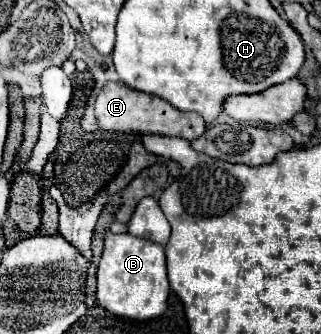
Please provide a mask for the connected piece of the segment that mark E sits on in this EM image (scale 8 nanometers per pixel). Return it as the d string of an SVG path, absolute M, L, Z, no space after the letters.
M106 82L102 92L94 102L96 124L102 130L118 130L118 132L134 132L134 134L164 134L164 136L180 136L186 140L196 140L204 134L206 126L200 114L188 114L168 106L162 98L152 94L144 94L140 90L132 90L122 82Z

